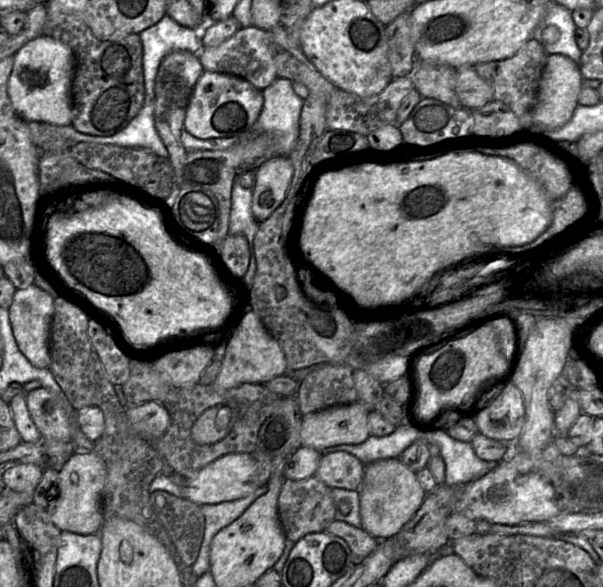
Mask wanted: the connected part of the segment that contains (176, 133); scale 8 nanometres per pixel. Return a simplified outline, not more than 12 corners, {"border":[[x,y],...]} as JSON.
{"border":[[167,54],[155,80],[155,126],[173,164],[186,159],[187,106],[205,71],[199,54]]}

